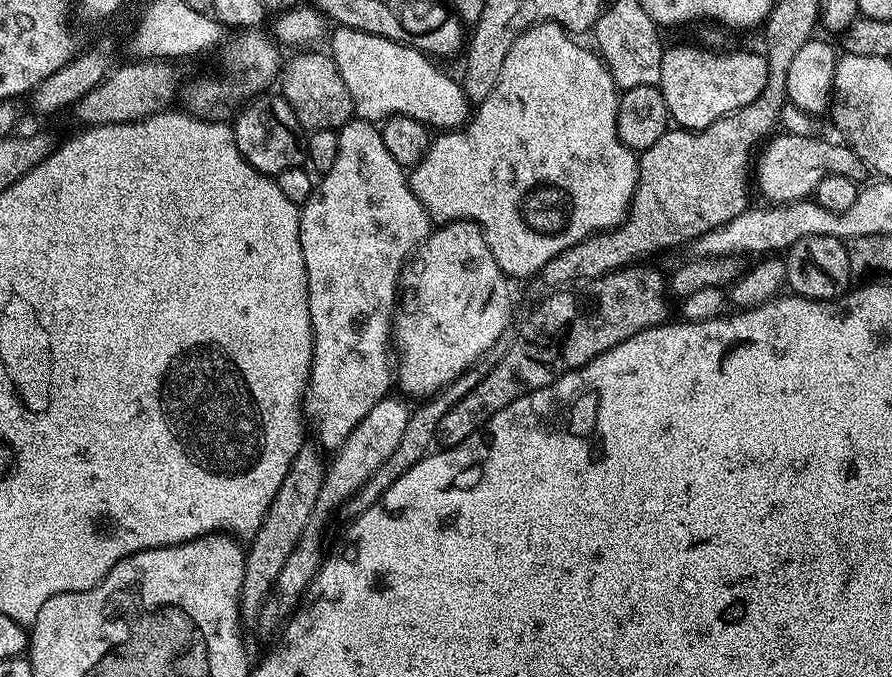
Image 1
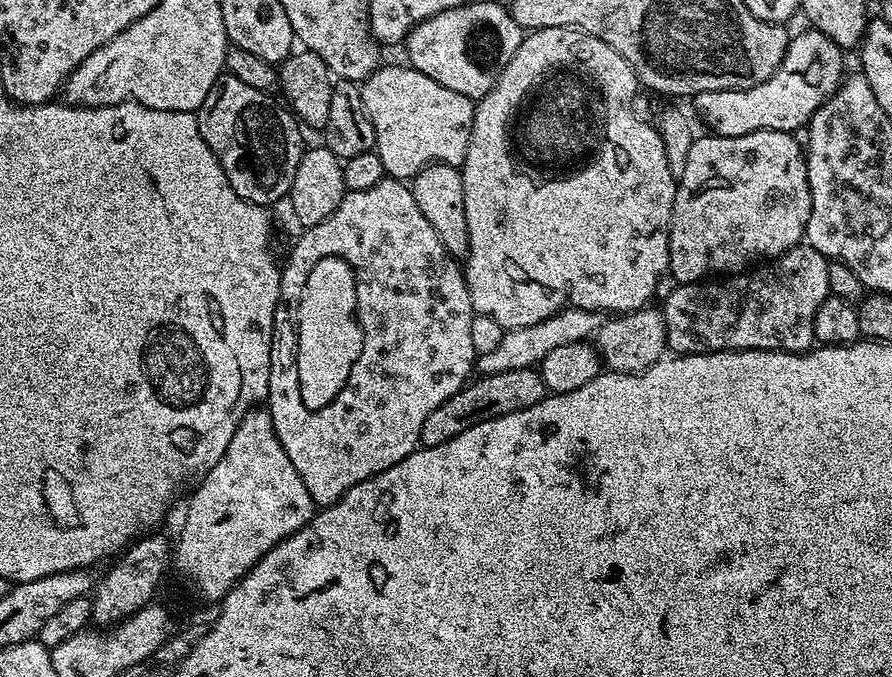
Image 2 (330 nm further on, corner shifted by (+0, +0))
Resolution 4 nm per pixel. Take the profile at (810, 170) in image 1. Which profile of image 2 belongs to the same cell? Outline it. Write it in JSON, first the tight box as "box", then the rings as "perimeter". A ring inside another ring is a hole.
{"box":[668,130,812,284],"perimeter":[[[766,130],[738,136],[707,135],[693,139],[686,167],[677,179],[668,264],[671,279],[679,284],[699,283],[712,275],[736,274],[761,258],[775,258],[801,243],[809,222],[812,203],[807,159],[793,133]]]}

